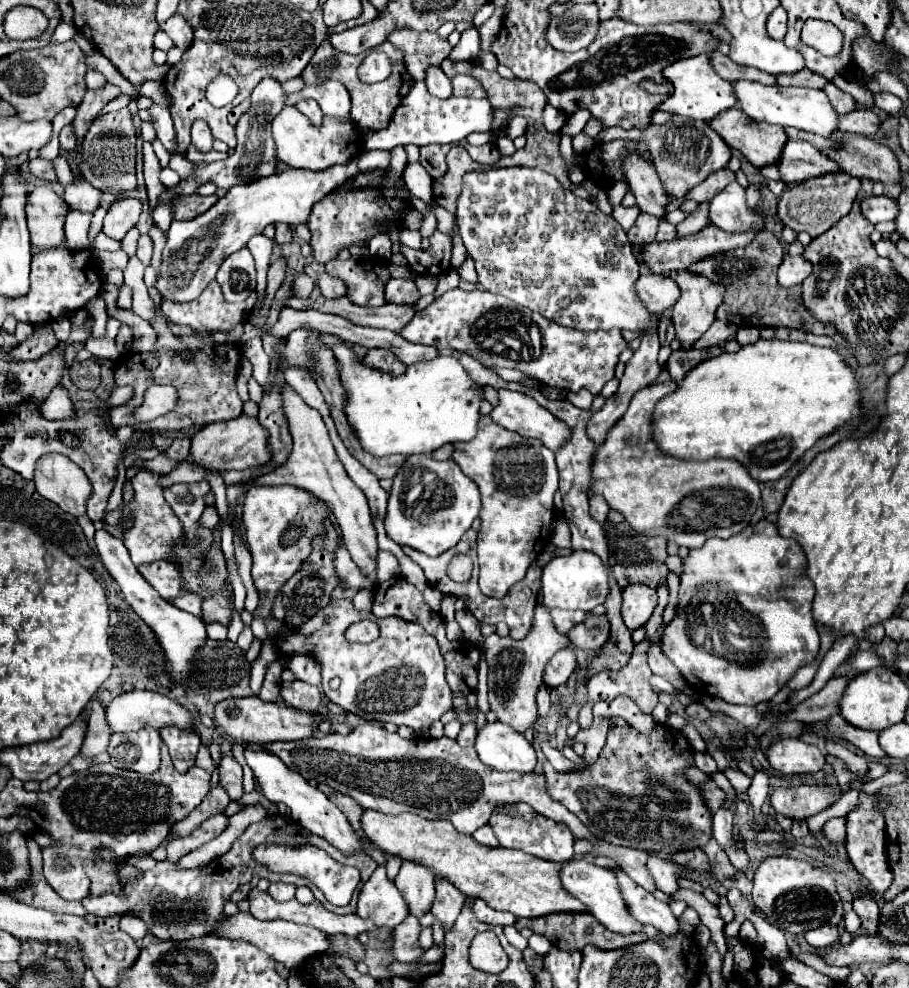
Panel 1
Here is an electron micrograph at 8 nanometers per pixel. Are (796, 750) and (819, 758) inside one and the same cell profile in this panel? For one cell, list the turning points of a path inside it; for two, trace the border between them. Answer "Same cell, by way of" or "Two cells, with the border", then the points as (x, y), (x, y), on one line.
Same cell, by way of (816, 764)

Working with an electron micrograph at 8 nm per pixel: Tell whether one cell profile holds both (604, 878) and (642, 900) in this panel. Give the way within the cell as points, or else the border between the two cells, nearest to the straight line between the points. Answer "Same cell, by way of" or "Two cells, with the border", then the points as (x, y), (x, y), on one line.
Two cells, with the border (615, 870), (621, 893), (628, 905), (628, 910), (635, 919), (644, 924)

